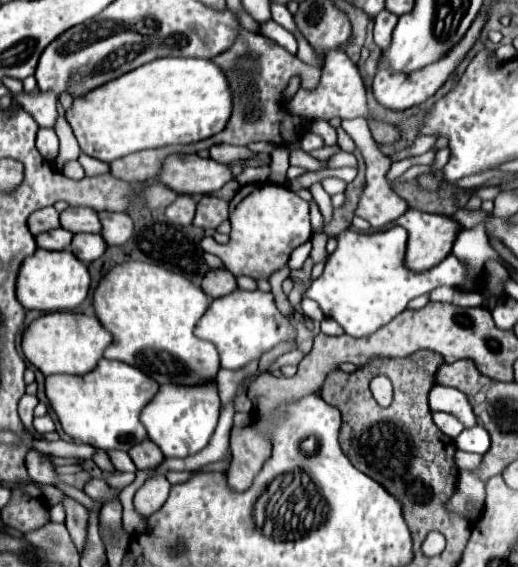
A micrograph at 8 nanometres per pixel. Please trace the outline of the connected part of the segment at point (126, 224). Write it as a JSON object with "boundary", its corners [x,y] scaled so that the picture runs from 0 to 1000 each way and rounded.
{"boundary":[[[195,372],[191,390],[195,390],[195,418],[203,422],[207,432],[237,432],[257,411],[257,390],[245,376]]]}

